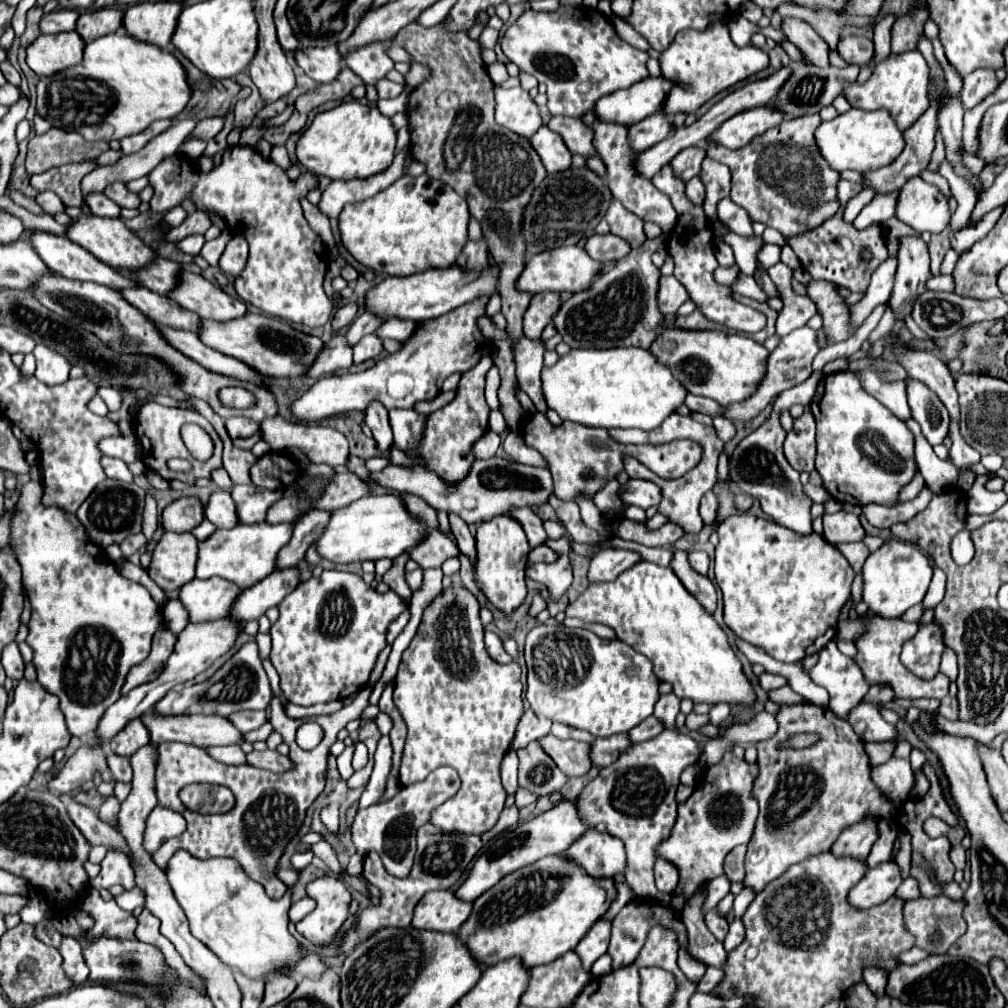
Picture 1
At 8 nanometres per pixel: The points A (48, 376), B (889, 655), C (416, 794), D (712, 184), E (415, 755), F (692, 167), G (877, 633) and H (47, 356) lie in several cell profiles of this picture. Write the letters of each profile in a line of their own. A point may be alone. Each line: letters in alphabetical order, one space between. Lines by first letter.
A H
B G
C
D
E
F

